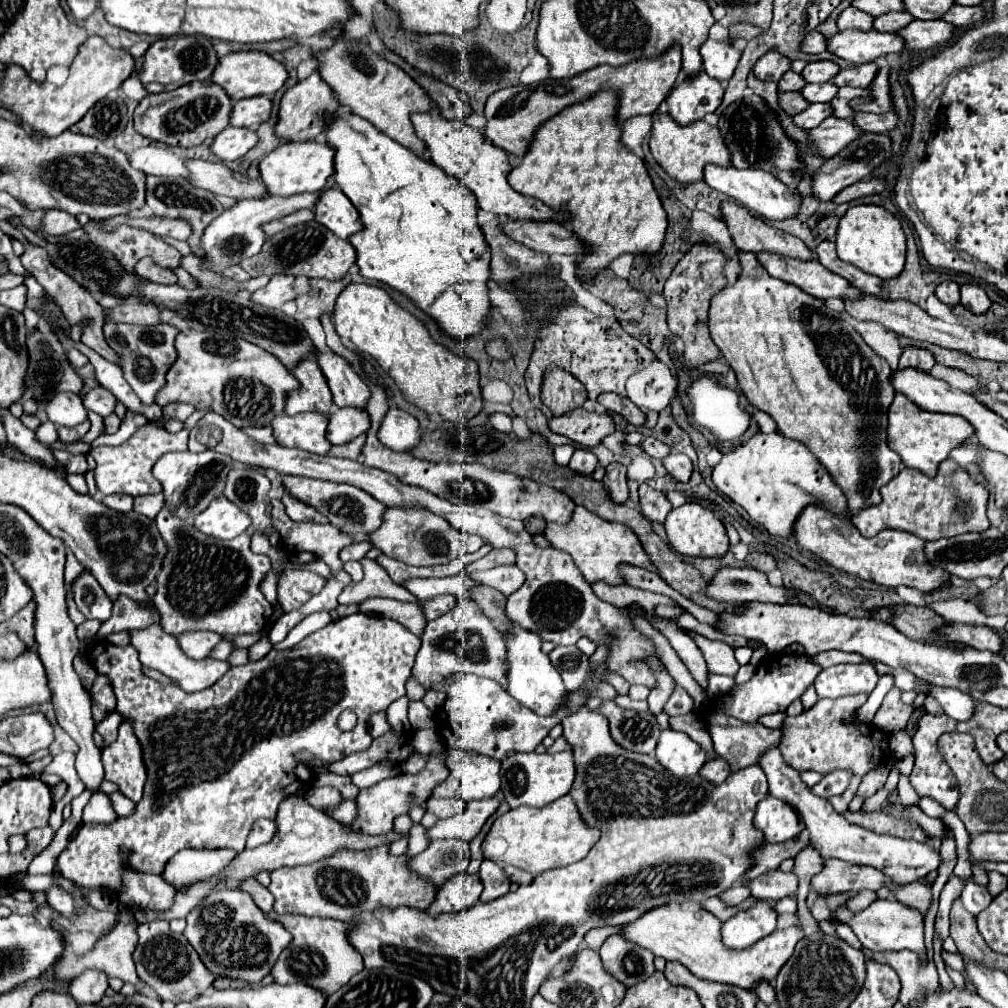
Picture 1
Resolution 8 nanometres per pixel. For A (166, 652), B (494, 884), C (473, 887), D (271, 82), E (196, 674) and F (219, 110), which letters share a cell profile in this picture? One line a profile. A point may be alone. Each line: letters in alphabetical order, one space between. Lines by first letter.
A E
B
C
D
F

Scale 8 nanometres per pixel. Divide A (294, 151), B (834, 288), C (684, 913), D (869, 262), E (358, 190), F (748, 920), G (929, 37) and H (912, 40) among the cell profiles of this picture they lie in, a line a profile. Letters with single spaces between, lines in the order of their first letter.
A
B
C
D
E
F
G H

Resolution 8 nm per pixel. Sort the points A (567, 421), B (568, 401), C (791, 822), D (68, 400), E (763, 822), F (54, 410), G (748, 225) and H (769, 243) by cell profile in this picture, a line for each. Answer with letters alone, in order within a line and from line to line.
A
B
C E
D F
G H

